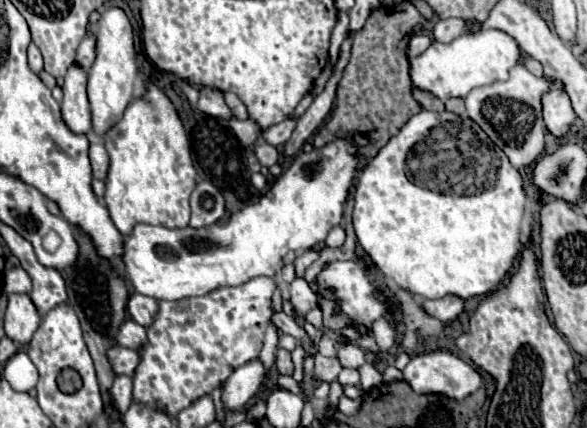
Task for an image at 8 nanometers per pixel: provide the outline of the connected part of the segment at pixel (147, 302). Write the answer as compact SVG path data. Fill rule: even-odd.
M133 294L127 302L127 310L131 318L141 324L141 326L151 326L153 320L157 318L157 300L155 298L145 298L143 294Z

